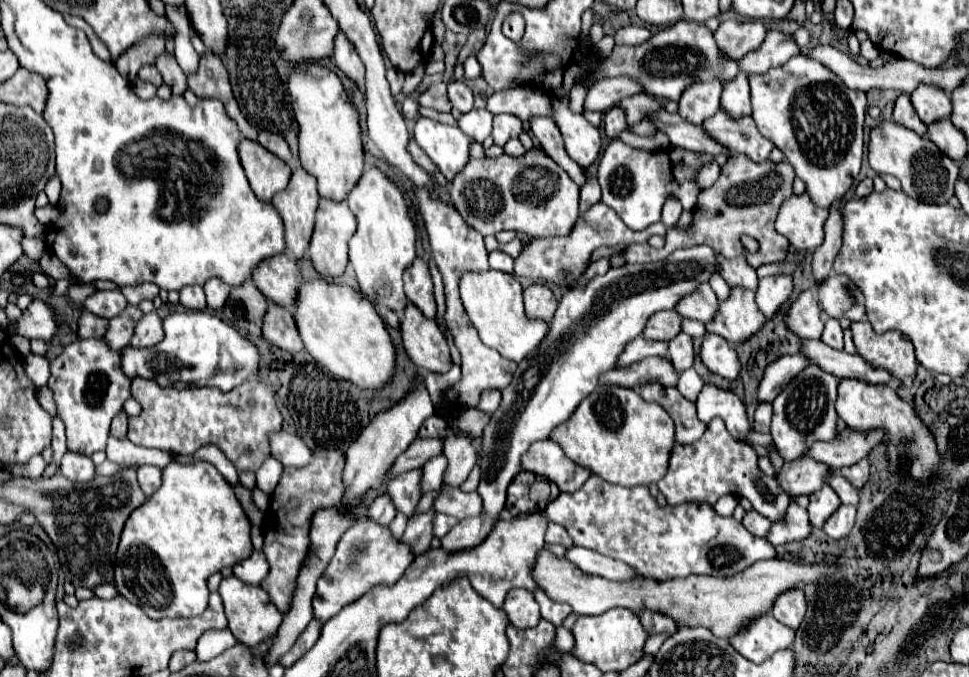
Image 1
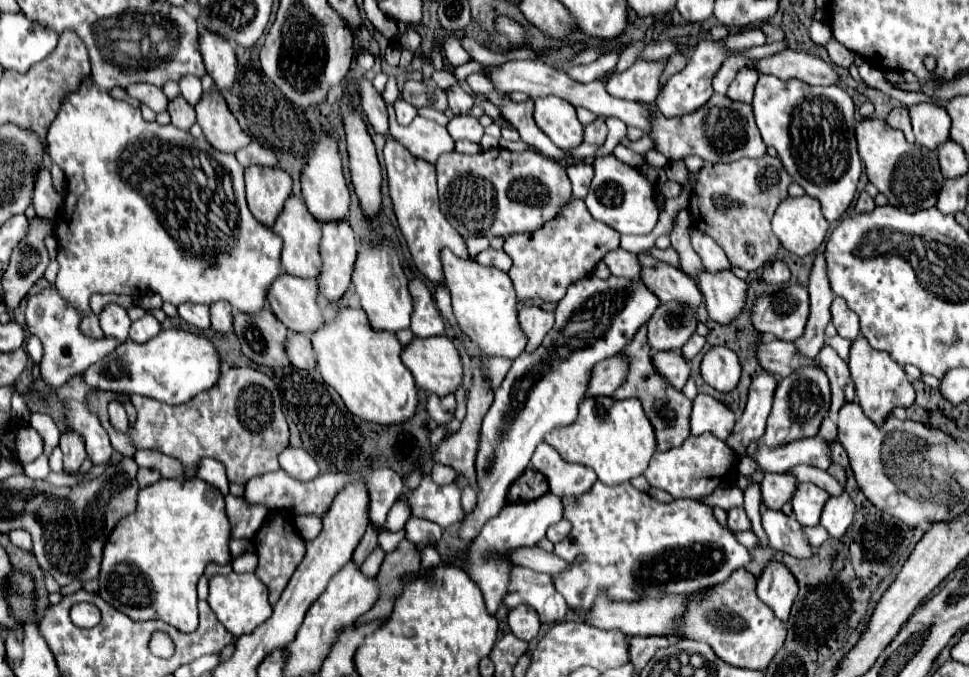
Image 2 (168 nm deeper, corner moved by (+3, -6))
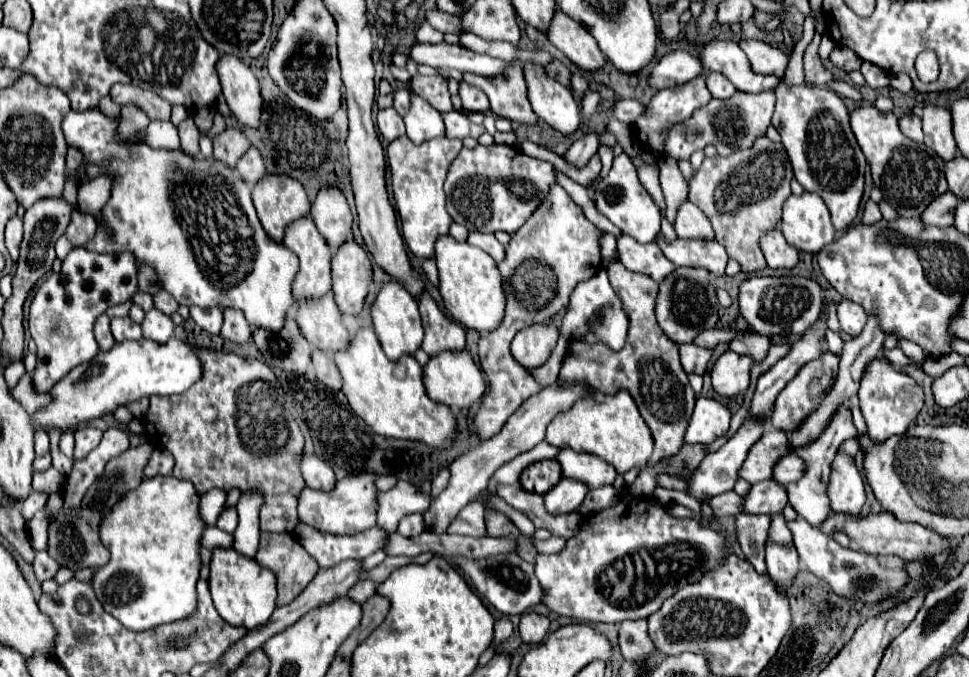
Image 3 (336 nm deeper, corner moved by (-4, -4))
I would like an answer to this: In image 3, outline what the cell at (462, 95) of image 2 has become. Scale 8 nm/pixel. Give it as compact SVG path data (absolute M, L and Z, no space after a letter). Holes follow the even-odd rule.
M463 81L461 87L459 87L459 95L463 99L463 109L465 111L481 111L481 113L489 111L489 99L477 87Z

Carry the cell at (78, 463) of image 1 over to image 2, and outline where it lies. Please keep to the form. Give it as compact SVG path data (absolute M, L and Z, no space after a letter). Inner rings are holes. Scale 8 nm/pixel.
M64 433L60 437L60 449L64 453L64 473L74 475L82 461L86 459L86 451L84 451L84 441L78 433Z

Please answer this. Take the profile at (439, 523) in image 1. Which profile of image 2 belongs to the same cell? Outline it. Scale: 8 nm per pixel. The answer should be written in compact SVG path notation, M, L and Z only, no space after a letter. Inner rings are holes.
M410 517L404 529L406 529L406 537L412 543L438 545L438 541L442 539L442 527L432 521L424 521L420 517Z

